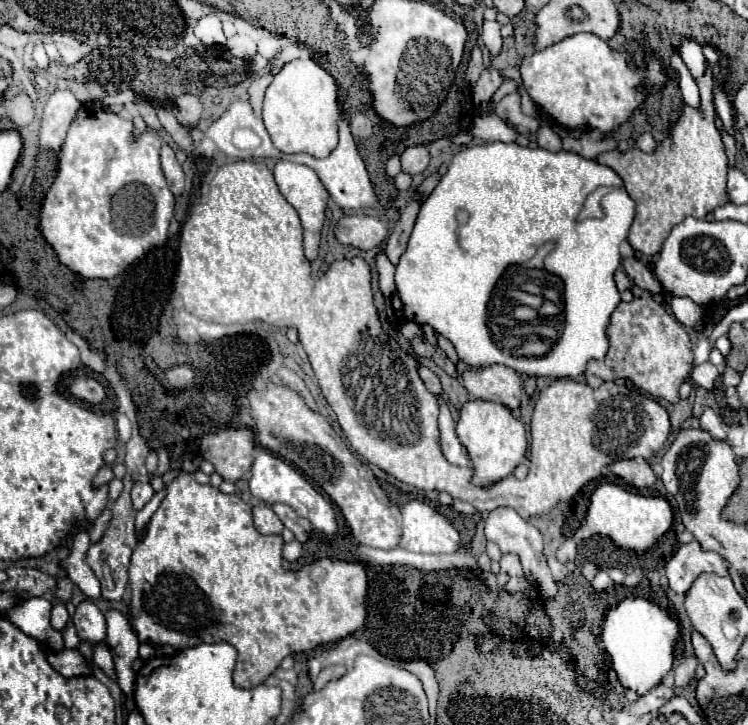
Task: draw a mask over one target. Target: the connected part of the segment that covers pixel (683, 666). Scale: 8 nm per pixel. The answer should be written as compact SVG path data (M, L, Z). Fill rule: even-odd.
M695 656L681 658L681 660L675 664L675 668L673 668L673 672L675 672L675 684L677 684L677 686L689 684L689 682L693 680L695 668L697 668L697 658L695 658Z

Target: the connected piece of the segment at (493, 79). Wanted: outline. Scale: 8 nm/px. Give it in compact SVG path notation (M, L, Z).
M491 66L485 68L481 72L481 78L477 80L477 84L473 88L475 104L487 104L491 94L501 86L501 82L503 82L503 78L501 78L501 74L495 68L491 68Z

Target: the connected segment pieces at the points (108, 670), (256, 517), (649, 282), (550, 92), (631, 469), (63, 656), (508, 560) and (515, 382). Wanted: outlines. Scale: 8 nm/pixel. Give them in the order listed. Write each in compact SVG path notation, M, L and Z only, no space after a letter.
M97 644L95 646L95 652L93 652L93 662L111 678L117 682L117 674L115 674L115 664L113 664L113 658L111 658L111 652L105 644Z
M265 504L253 508L253 522L261 534L281 534L285 528L283 522L277 518L277 514Z
M637 258L625 260L625 262L623 262L623 266L625 266L625 270L627 270L629 278L631 278L639 288L643 288L643 290L647 290L647 292L651 292L651 294L667 296L667 292L663 290L661 282L653 278L653 272L651 272L651 268L649 268L649 266L641 264Z
M575 34L569 36L541 52L523 58L521 82L531 100L539 106L553 124L567 130L601 130L611 134L621 124L629 122L633 112L639 110L649 94L661 92L669 82L669 74L663 60L653 56L653 52L643 44L645 36L635 38L637 50L643 54L643 66L629 66L629 52L611 50L605 40L595 34Z
M631 458L631 460L617 460L607 466L609 472L623 478L625 482L637 486L637 488L649 488L655 484L655 472L643 458Z
M59 650L59 652L47 652L47 662L65 678L71 676L89 676L91 668L85 662L85 658L77 650Z
M505 554L505 556L499 560L499 564L501 564L501 572L503 572L503 574L509 574L509 576L519 576L519 574L521 574L519 560L517 560L515 556L511 556L511 554Z
M493 364L483 370L469 368L467 372L463 372L463 386L475 398L499 402L515 410L519 408L523 380L513 368Z

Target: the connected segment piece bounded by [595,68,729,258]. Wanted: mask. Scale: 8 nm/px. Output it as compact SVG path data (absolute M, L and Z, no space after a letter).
M711 68L705 76L697 80L701 90L701 110L683 106L683 114L671 130L671 136L657 146L653 154L641 150L629 150L621 154L619 150L603 152L595 160L609 166L619 174L631 200L637 202L637 214L629 232L629 244L633 250L647 258L653 258L667 238L667 230L679 224L683 218L705 218L715 208L729 202L727 198L727 156L723 150L721 134L715 128L715 104L713 104L713 84Z

